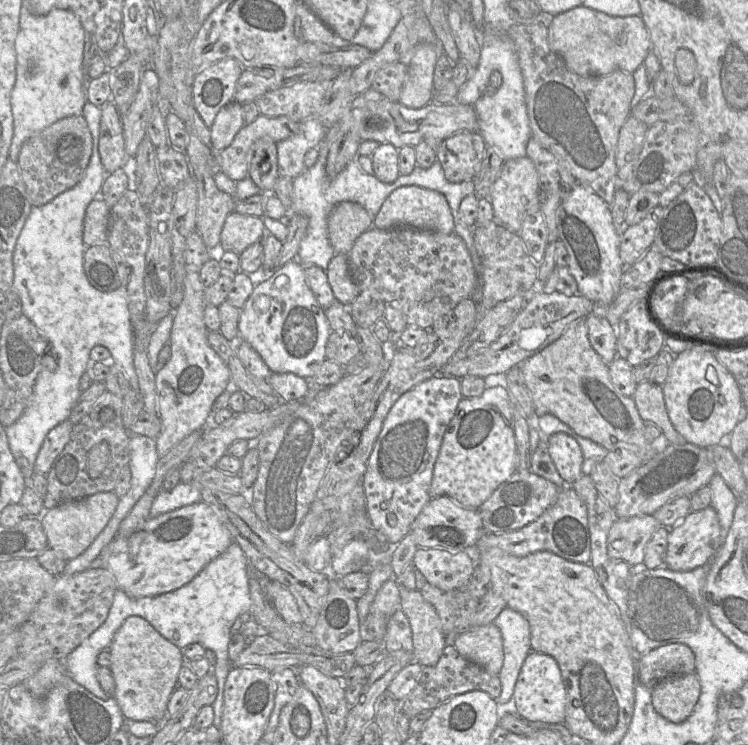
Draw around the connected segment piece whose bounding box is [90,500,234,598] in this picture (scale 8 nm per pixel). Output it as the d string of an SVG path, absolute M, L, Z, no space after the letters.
M201 500L148 518L140 529L128 537L116 535L90 567L108 569L116 579L117 589L123 590L130 597L154 597L189 583L206 565L224 553L233 541L230 531L221 522L213 507Z

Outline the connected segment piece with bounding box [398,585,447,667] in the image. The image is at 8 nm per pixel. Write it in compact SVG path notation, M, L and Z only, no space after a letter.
M402 585L398 587L401 609L412 631L414 662L423 667L434 666L447 645L440 618L435 608L423 598L421 591L409 590Z

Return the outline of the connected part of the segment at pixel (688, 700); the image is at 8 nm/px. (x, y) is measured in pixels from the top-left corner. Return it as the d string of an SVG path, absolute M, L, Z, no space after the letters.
M695 672L669 676L652 688L652 705L668 721L681 723L692 713L700 692Z

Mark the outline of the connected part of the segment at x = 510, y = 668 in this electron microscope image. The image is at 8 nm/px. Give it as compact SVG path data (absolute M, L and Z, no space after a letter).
M505 607L493 623L501 632L504 652L503 665L498 674L501 693L495 700L501 707L509 707L522 664L531 652L530 626L521 613L509 607Z

